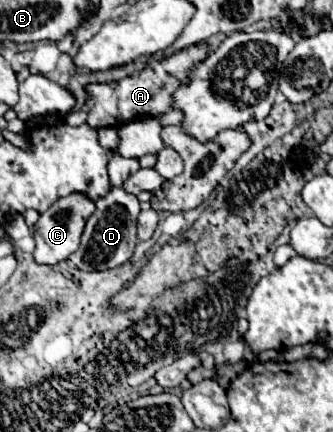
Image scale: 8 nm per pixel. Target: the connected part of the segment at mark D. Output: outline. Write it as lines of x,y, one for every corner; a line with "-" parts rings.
113,152
113,158
109,160
109,180
111,180
111,192
105,198
99,198
95,202
97,210
95,214
87,220
83,234
81,234
81,244
77,248
77,252
73,252
69,258
71,262
79,268
79,270
109,270
115,266
121,266
123,262
127,262
133,256
135,244
137,244
137,228
135,228
135,220
141,212
139,208
139,200
133,194
123,192
121,184
127,176
131,176
131,172
137,172
139,160
137,158
123,158
119,152

